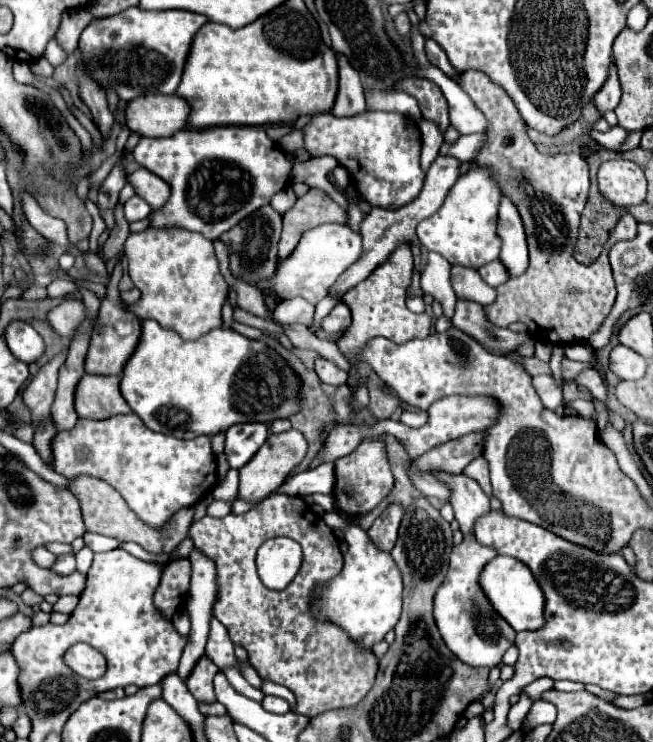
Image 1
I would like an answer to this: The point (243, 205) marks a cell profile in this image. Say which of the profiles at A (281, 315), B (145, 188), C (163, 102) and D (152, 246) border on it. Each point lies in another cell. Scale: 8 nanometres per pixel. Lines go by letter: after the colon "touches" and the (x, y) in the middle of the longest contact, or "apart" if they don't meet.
A: apart
B: touches (162, 180)
C: touches (164, 136)
D: touches (183, 228)

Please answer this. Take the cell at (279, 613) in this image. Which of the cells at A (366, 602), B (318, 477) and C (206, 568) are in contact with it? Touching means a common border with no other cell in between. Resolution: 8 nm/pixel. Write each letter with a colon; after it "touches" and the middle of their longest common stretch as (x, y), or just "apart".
A: touches (331, 622)
B: touches (290, 494)
C: touches (216, 574)

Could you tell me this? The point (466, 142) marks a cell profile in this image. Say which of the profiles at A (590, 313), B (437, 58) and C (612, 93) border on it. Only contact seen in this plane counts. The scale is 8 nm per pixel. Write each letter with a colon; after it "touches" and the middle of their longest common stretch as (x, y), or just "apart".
A: touches (482, 147)
B: apart
C: apart

